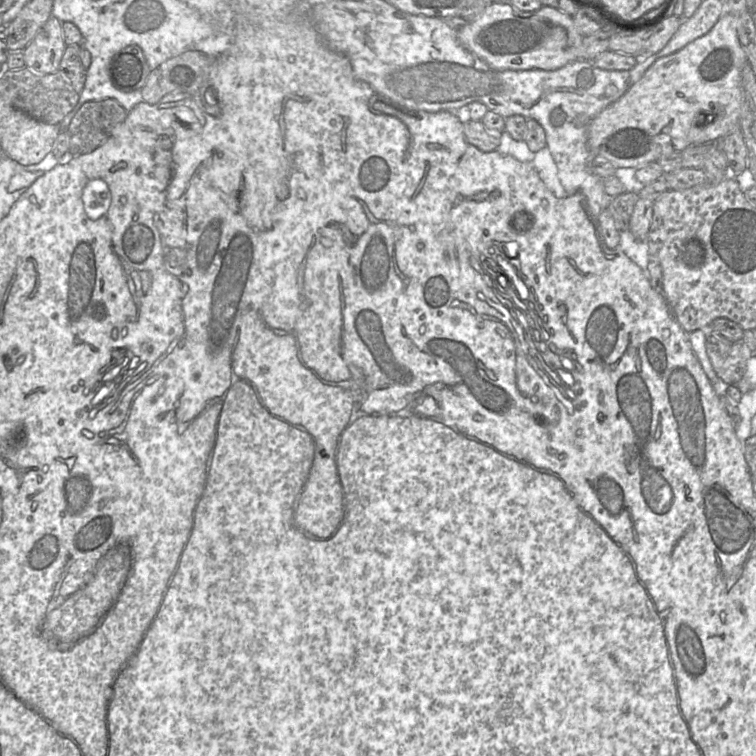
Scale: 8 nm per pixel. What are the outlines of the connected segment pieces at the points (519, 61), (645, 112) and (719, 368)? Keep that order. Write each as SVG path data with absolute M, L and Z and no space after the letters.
M510 1L489 3L477 17L475 17L468 24L458 29L457 35L458 35L459 42L467 50L474 53L476 56L478 56L480 59L482 59L484 62L486 62L490 67L494 69L498 69L498 70L547 70L547 71L559 69L570 62L581 59L581 47L582 47L582 41L584 37L575 26L573 17L556 8L542 5L542 7L536 11L521 11L521 10L516 9L510 3Z
M724 12L714 27L705 35L688 43L679 51L656 60L644 73L643 77L632 85L618 100L604 108L595 116L588 127L588 147L593 157L608 160L615 168L639 168L650 162L659 161L662 157L671 153L682 153L690 146L705 143L716 143L719 139L739 128L739 120L743 104L742 69L748 63L748 58L743 49L737 32L737 16L730 12Z
M708 331L706 351L716 375L726 384L737 384L743 377L750 351L742 341L729 342L726 335Z

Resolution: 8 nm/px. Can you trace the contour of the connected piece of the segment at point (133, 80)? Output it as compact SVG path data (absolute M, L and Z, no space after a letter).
M136 44L121 49L109 64L111 82L121 92L141 90L150 72L143 51Z

